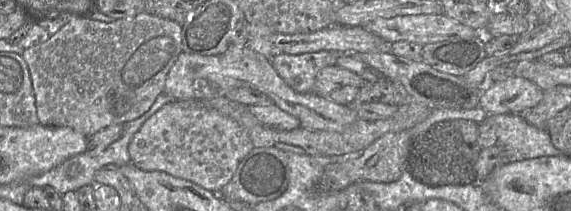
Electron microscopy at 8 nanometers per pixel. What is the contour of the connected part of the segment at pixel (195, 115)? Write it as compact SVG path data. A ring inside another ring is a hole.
M173 100L148 118L133 135L128 151L131 163L143 171L162 171L218 193L233 177L240 161L254 148L248 131L237 121L208 109L197 100Z

